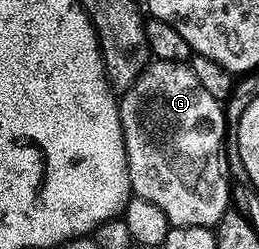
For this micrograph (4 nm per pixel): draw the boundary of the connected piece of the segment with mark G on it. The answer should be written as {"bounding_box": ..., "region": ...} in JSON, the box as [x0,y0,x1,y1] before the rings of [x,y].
{"bounding_box":[119,60,231,227],"region":[[[153,60],[133,87],[120,95],[119,105],[132,193],[159,204],[170,226],[216,227],[231,206],[231,178],[225,175],[227,163],[223,157],[227,123],[222,103],[200,86],[195,72],[186,63]]]}

